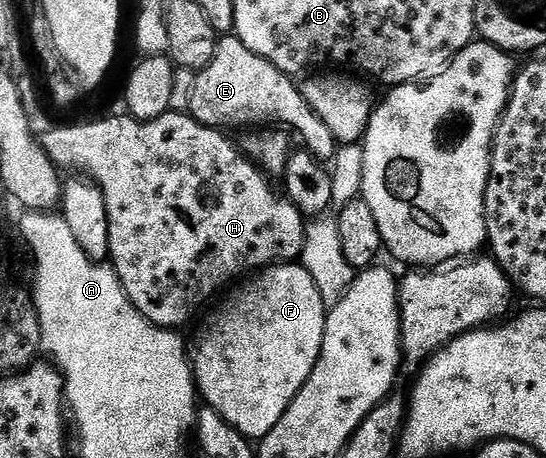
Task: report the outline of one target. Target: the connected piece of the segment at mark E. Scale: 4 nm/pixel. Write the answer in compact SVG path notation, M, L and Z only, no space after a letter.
M234 34L221 36L212 61L195 76L189 114L206 127L260 127L279 125L294 129L304 141L303 148L323 163L333 160L338 142L328 125L303 97L291 76L257 57Z

